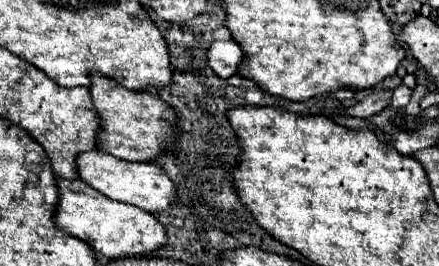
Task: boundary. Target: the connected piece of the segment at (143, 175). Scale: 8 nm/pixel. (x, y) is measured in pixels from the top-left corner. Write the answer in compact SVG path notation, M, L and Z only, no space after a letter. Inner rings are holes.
M96 149L78 155L78 173L82 181L98 189L102 195L114 201L136 205L148 213L162 213L176 205L176 185L172 185L172 179L166 177L164 169L160 169L156 163L128 163Z

